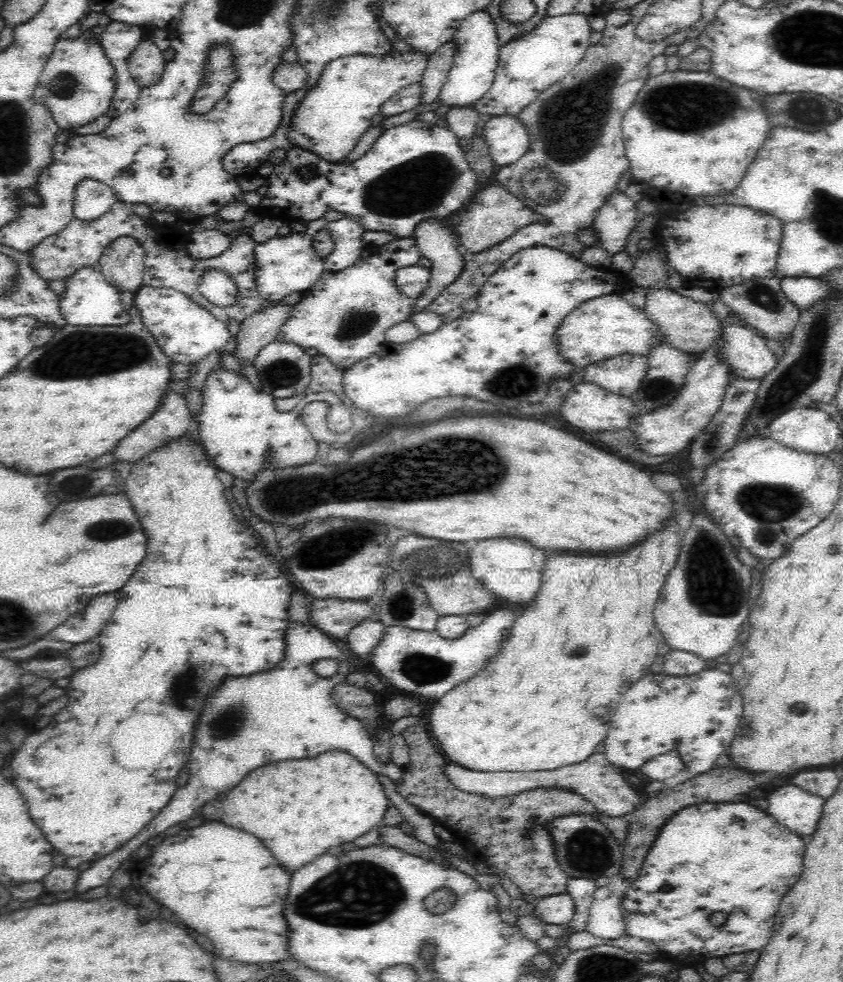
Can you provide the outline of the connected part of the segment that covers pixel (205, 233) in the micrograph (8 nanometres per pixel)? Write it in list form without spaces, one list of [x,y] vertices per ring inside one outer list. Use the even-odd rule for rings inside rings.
[[[193,230],[186,241],[186,251],[192,258],[209,259],[229,248],[231,239],[218,230]]]

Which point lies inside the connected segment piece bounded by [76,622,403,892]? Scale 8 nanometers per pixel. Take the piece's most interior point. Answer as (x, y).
(288, 713)

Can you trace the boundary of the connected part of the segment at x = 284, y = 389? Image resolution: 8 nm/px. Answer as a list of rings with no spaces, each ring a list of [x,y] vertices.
[[[275,341],[262,347],[255,361],[262,391],[273,399],[302,395],[311,381],[312,360],[296,344]]]

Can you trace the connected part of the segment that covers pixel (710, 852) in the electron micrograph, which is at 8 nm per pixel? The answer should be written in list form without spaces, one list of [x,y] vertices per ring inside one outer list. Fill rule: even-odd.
[[[740,802],[740,804],[696,804],[696,806],[690,806],[690,808],[684,808],[684,810],[676,812],[670,818],[668,824],[662,826],[661,832],[654,844],[652,844],[652,848],[647,852],[639,876],[631,882],[630,890],[621,898],[621,907],[625,918],[625,934],[635,936],[636,939],[653,942],[658,947],[659,952],[670,954],[673,960],[674,958],[698,958],[698,961],[700,961],[700,958],[704,958],[704,960],[708,960],[708,958],[724,958],[724,956],[730,956],[730,954],[742,954],[742,952],[758,950],[770,938],[770,932],[772,932],[772,926],[774,926],[774,916],[778,912],[778,904],[780,904],[782,896],[790,890],[790,886],[802,874],[802,858],[804,858],[804,842],[802,842],[802,838],[798,838],[788,828],[782,828],[774,818],[766,816],[764,812],[752,808],[752,806],[748,806],[744,802]],[[714,912],[728,914],[728,918],[726,918],[726,922],[722,926],[710,924],[710,916]]]

